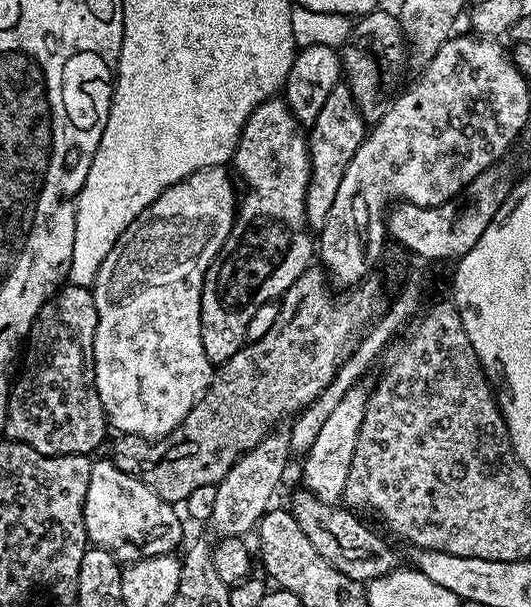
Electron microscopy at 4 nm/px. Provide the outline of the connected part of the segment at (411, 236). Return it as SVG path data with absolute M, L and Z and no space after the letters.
M501 166L489 167L475 176L475 180L471 184L467 184L464 190L457 197L447 200L442 206L437 207L419 207L417 204L411 204L404 200L392 203L388 207L385 215L385 229L388 237L393 238L401 246L406 246L413 254L418 254L421 258L453 258L459 260L467 252L471 252L471 248L475 248L475 244L479 240L479 236L483 236L483 232L487 228L487 224L495 216L495 212L499 210L512 190L512 181L508 181L505 172Z

